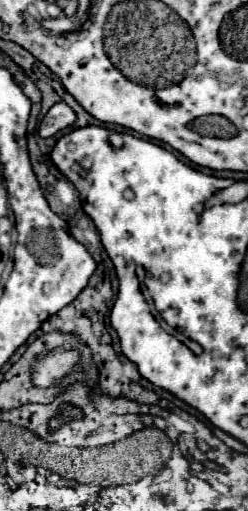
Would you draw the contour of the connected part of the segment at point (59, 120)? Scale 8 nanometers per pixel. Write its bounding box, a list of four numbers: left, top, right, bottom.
[37,101,75,137]

